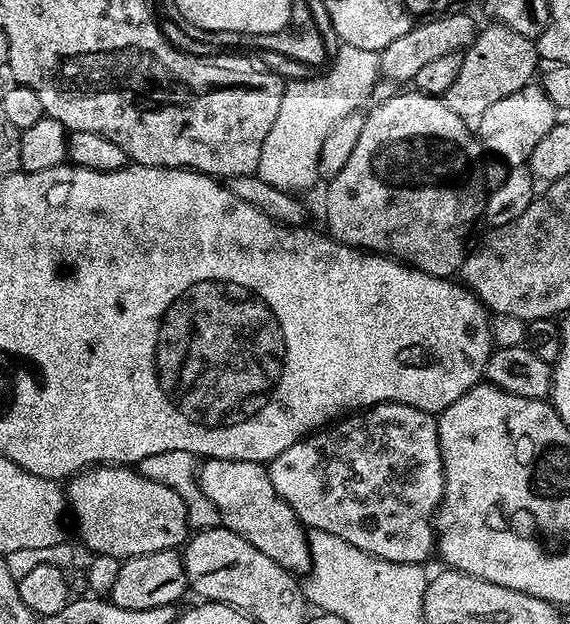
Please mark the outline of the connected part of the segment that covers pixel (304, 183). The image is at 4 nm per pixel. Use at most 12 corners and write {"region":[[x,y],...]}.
{"region":[[345,42],[313,79],[286,82],[259,178],[317,183],[339,119],[362,110],[380,54]]}

